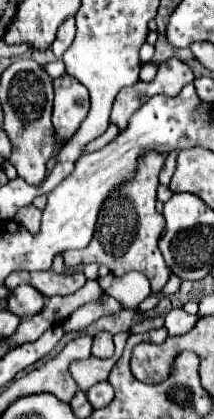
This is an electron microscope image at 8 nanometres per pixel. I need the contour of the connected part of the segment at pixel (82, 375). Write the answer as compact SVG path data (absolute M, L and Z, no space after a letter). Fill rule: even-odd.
M128 332L116 333L113 336L114 343L116 343L116 351L110 359L96 359L96 357L90 357L86 361L74 361L70 365L70 373L74 377L74 381L78 383L80 391L88 391L92 385L100 383L100 381L106 381L108 375L110 375L110 369L114 367L114 363L120 359L122 355L122 349L126 345L126 339L128 339Z

